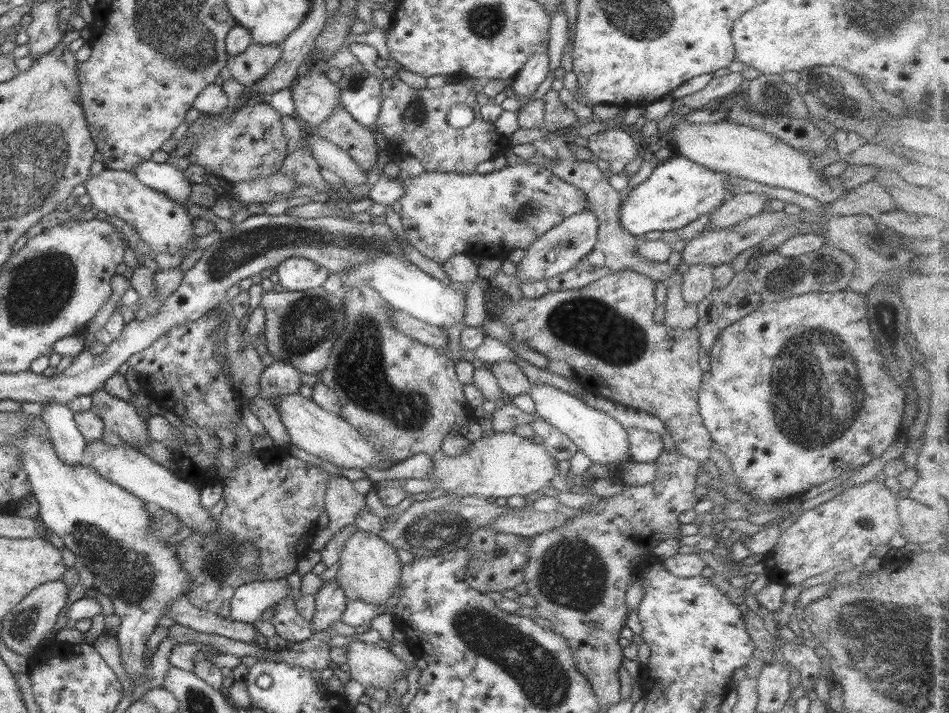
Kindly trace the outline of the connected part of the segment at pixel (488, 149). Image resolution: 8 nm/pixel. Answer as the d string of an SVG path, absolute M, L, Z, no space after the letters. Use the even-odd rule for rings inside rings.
M396 75L381 80L381 102L375 119L376 132L381 132L387 142L399 152L416 158L425 172L473 173L479 162L490 160L499 148L501 134L492 123L483 121L480 106L475 101L473 88L459 82L427 89L413 89ZM463 103L473 109L473 120L463 129L453 129L447 124L447 110Z

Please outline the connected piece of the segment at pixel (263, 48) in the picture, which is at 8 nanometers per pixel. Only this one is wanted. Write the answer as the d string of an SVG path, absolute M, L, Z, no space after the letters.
M252 43L246 51L229 57L226 66L231 77L243 88L248 88L274 68L281 57L281 52L280 45L277 43L271 43L271 45Z

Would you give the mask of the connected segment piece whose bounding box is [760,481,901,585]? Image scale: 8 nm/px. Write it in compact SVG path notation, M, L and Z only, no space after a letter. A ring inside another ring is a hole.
M889 482L857 484L815 508L802 512L781 532L777 543L760 557L771 583L797 584L814 578L835 566L859 566L874 554L877 546L898 538L901 523L897 517L897 497Z

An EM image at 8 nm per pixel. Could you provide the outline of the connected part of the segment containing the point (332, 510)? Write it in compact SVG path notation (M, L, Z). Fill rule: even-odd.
M331 474L324 493L324 512L328 516L328 525L308 538L309 550L320 551L340 528L353 524L353 518L366 510L364 495L355 492L352 482L341 476Z

